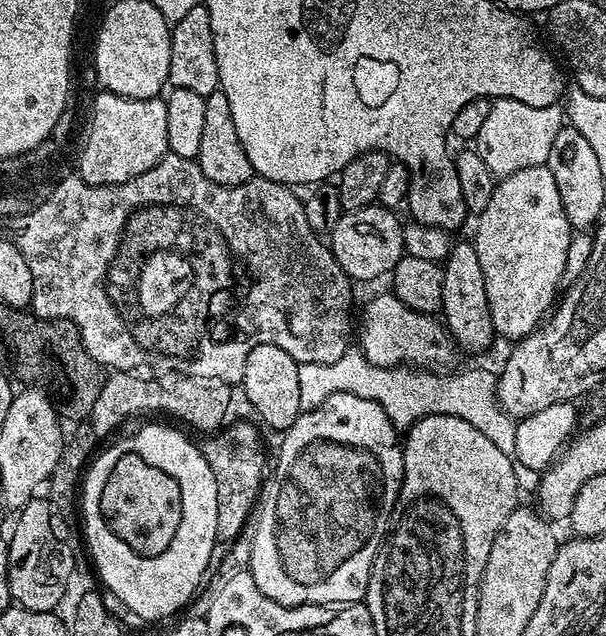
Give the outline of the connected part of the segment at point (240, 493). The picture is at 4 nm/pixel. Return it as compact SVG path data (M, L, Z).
M228 422L222 429L214 432L208 438L211 440L201 447L217 481L217 540L223 545L230 545L242 536L239 534L242 533L247 518L248 523L252 518L265 486L263 436L260 428L252 423Z

